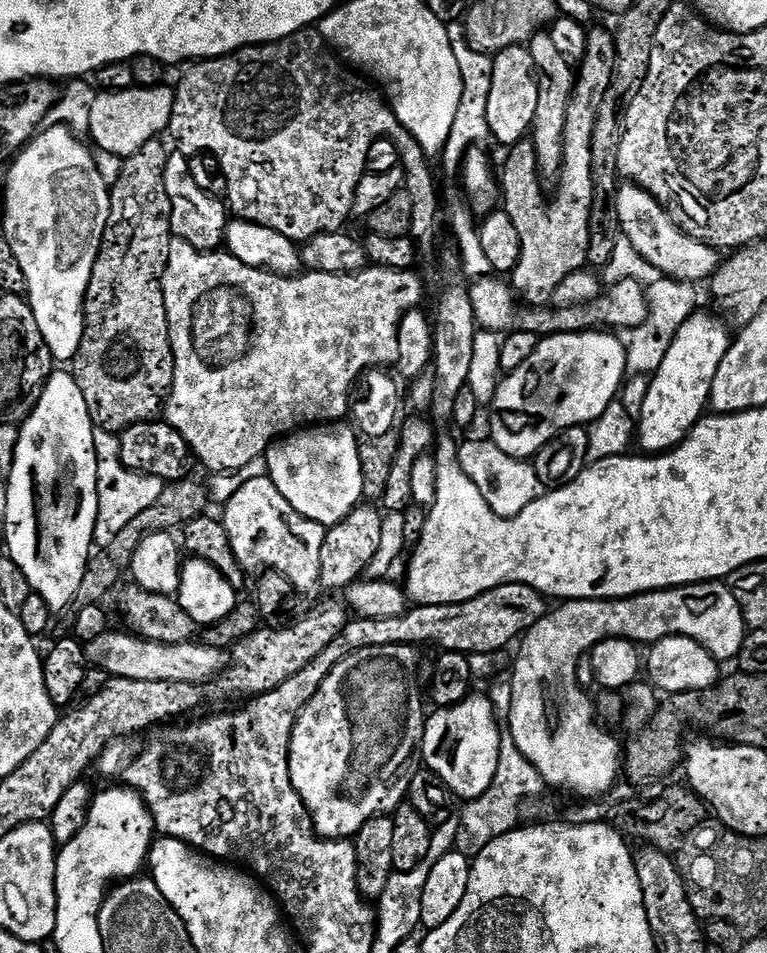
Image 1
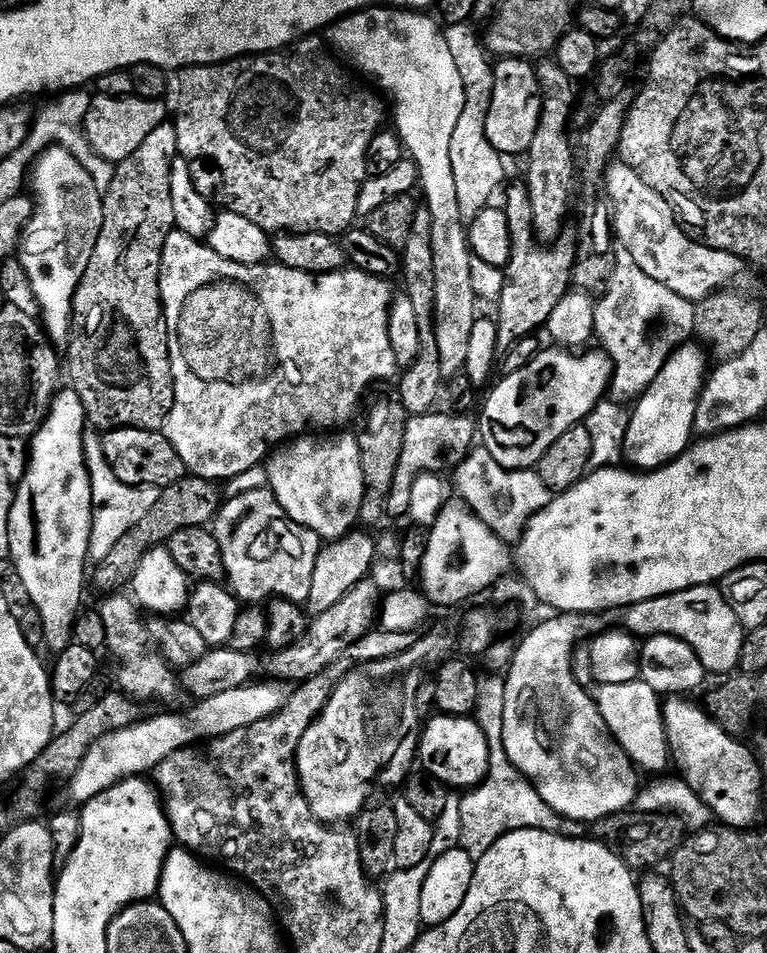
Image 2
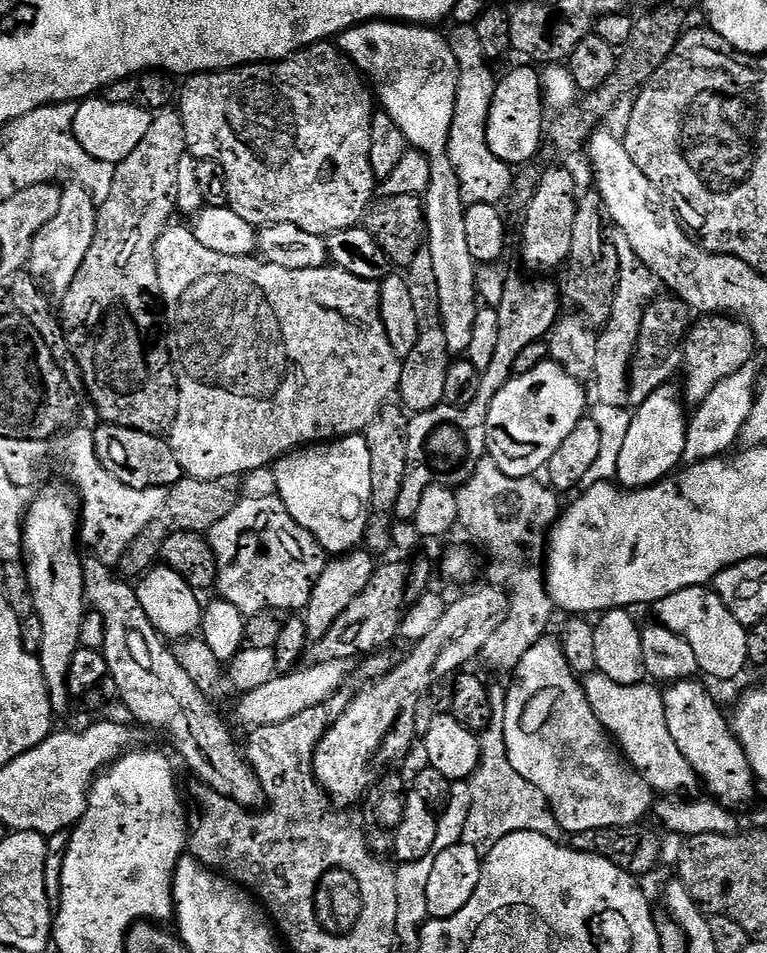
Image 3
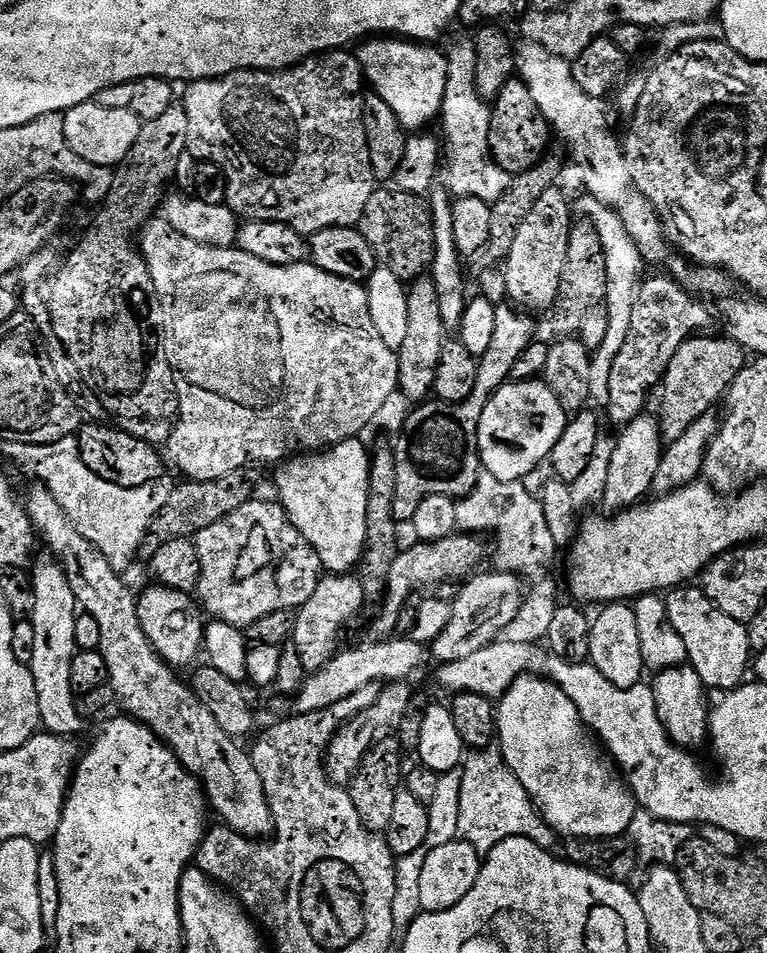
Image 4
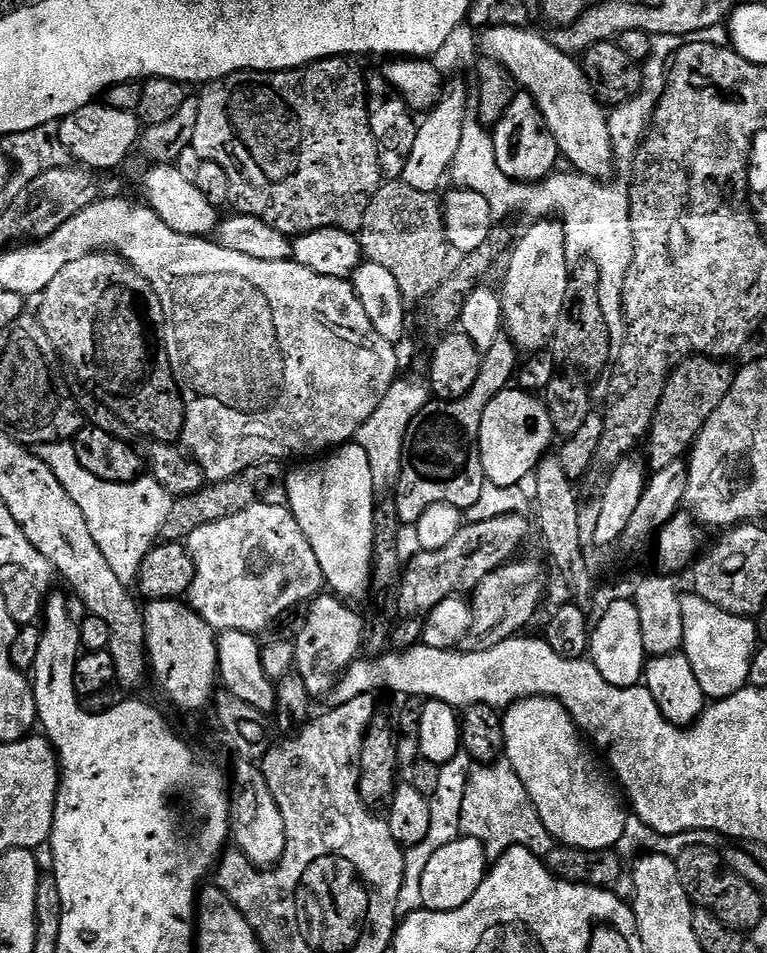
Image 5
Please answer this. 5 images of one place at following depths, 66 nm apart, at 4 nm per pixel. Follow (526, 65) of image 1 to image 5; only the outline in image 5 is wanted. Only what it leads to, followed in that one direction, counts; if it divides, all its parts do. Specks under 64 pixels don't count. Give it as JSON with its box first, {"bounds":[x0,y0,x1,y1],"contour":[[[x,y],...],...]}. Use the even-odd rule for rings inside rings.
{"bounds":[492,91,561,185],"contour":[[[517,91],[508,109],[495,124],[492,138],[498,167],[507,178],[531,185],[557,171],[556,160],[561,159],[560,148],[554,142],[554,134],[550,134],[550,126],[546,126],[542,110],[538,110],[536,99],[528,92]]]}

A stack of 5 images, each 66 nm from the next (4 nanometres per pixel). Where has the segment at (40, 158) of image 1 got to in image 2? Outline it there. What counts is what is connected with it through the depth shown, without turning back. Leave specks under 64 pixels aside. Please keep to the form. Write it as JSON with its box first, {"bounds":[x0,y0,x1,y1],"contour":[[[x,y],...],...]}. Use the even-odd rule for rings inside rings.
{"bounds":[18,146,104,345],"contour":[[[57,146],[46,149],[36,160],[30,172],[30,188],[31,184],[34,211],[31,222],[22,230],[18,259],[30,274],[34,294],[38,294],[39,319],[48,339],[67,345],[74,332],[74,294],[102,234],[104,192],[70,150]]]}

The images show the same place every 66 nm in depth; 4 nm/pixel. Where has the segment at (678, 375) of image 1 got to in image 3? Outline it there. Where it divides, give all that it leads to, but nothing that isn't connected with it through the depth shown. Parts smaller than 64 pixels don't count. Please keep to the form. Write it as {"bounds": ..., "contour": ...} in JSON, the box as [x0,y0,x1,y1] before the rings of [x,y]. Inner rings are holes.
{"bounds":[615,386,688,490],"contour":[[[663,386],[632,412],[630,430],[618,457],[615,483],[625,490],[648,488],[652,484],[673,475],[684,460],[684,447],[688,433],[685,405],[672,386]],[[677,396],[677,397],[676,397]],[[681,404],[681,405],[680,405]]]}

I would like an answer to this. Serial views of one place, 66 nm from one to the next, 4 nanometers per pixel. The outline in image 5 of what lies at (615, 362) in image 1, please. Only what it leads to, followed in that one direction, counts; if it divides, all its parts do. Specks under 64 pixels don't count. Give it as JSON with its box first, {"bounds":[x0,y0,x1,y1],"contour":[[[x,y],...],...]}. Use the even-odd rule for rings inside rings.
{"bounds":[480,386,554,488],"contour":[[[509,386],[504,389],[498,398],[494,398],[486,406],[482,414],[482,426],[480,427],[480,457],[482,458],[482,470],[485,481],[494,486],[503,488],[514,488],[523,485],[523,480],[533,475],[536,464],[543,460],[548,448],[552,444],[554,429],[552,419],[548,413],[548,405],[539,395],[531,392],[522,392],[519,387]]]}

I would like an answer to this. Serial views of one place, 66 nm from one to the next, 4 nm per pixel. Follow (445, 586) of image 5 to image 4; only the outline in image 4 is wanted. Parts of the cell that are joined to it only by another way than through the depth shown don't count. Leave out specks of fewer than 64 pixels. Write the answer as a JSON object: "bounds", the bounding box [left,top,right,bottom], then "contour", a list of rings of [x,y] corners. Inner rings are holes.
{"bounds":[371,534,484,642],"contour":[[[453,534],[441,540],[421,542],[412,549],[399,551],[390,569],[388,590],[378,608],[380,613],[372,620],[371,639],[376,642],[393,639],[397,609],[415,592],[427,590],[426,588],[432,588],[435,584],[448,584],[452,579],[456,579],[456,582],[469,579],[484,560],[484,544],[480,540],[483,539],[476,534]]]}

